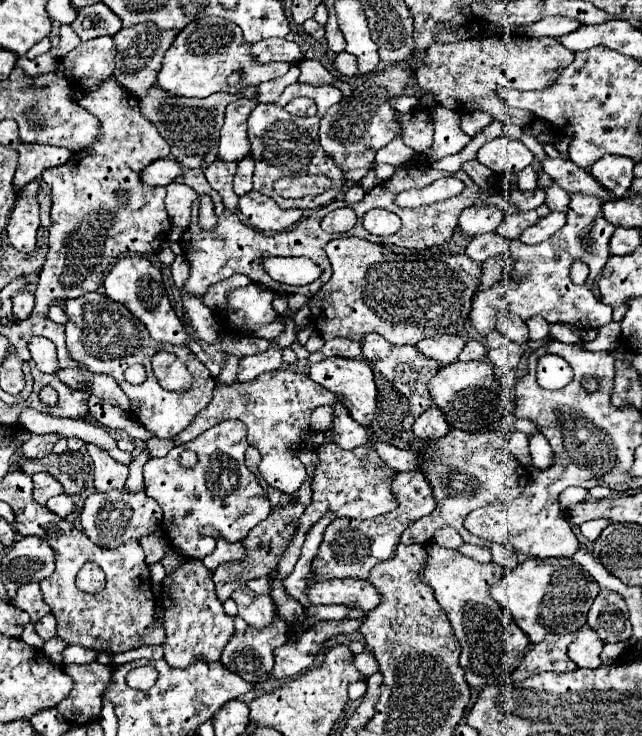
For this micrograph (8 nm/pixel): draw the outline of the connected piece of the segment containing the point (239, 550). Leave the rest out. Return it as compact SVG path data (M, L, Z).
M220 540L216 550L206 556L202 562L206 568L210 570L216 570L222 562L228 562L228 560L240 560L244 556L244 546L238 542L238 544L232 544L232 542L226 542L226 540Z

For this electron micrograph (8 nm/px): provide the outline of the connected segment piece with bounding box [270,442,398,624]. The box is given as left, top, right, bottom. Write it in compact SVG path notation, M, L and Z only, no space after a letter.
M330 442L330 444L320 446L316 452L320 456L320 468L316 470L316 476L312 480L312 502L308 504L306 512L302 514L300 526L298 526L290 546L286 548L286 552L284 552L280 564L278 564L276 580L272 582L272 590L270 590L272 600L280 608L280 616L288 624L292 624L298 616L302 616L304 606L300 606L296 600L292 600L284 592L282 578L286 578L294 570L294 564L300 558L300 548L302 548L302 542L304 542L310 526L316 520L320 520L320 516L324 516L326 512L334 512L336 516L346 516L346 518L376 518L376 516L386 514L386 512L390 512L398 506L398 502L396 502L396 498L390 490L390 482L392 482L396 472L380 460L380 456L376 454L374 448L360 446L360 448L354 448L354 450L340 450L336 444Z

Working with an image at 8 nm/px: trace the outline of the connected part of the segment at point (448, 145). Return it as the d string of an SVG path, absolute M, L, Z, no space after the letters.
M436 106L432 112L434 118L434 144L420 156L428 162L440 160L444 156L452 156L464 150L464 146L470 142L470 136L466 136L460 128L460 116L448 108Z

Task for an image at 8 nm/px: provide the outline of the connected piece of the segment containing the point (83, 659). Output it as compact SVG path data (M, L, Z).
M66 646L62 652L62 664L86 664L96 660L96 652L84 646Z

